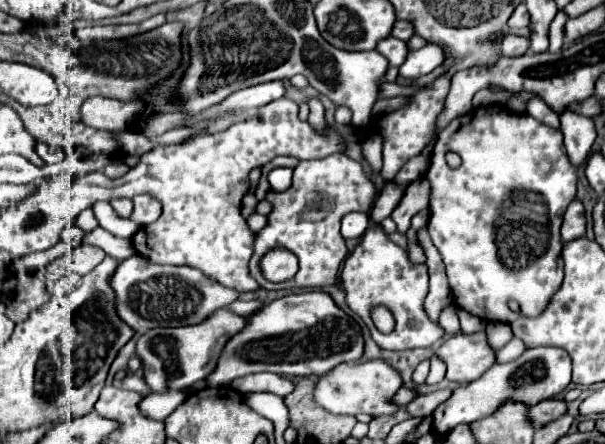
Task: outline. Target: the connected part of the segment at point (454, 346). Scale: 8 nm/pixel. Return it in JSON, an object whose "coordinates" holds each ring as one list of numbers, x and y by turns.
{"coordinates":[[484,332,452,336,442,346,436,348,436,356,446,364,446,380,458,382,458,384,472,382,474,378,482,376,482,372,486,372,494,364,494,350,488,346]]}

